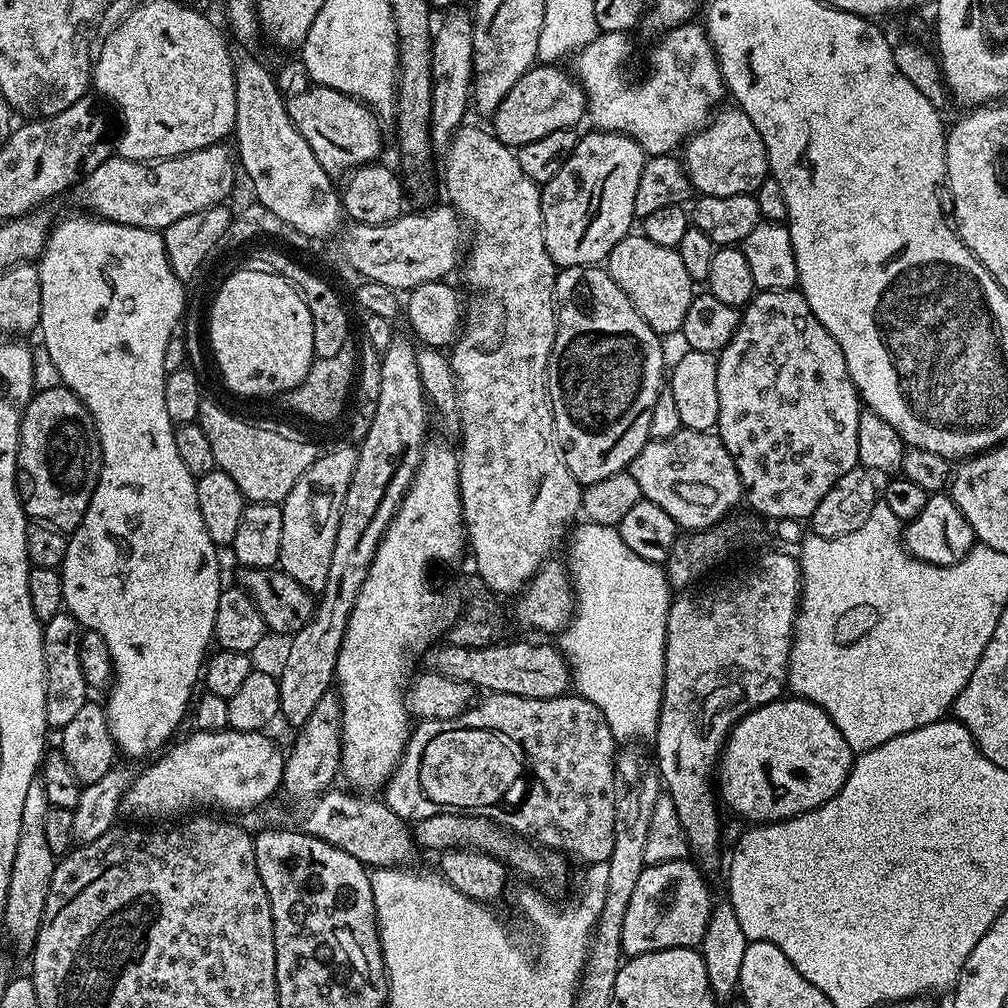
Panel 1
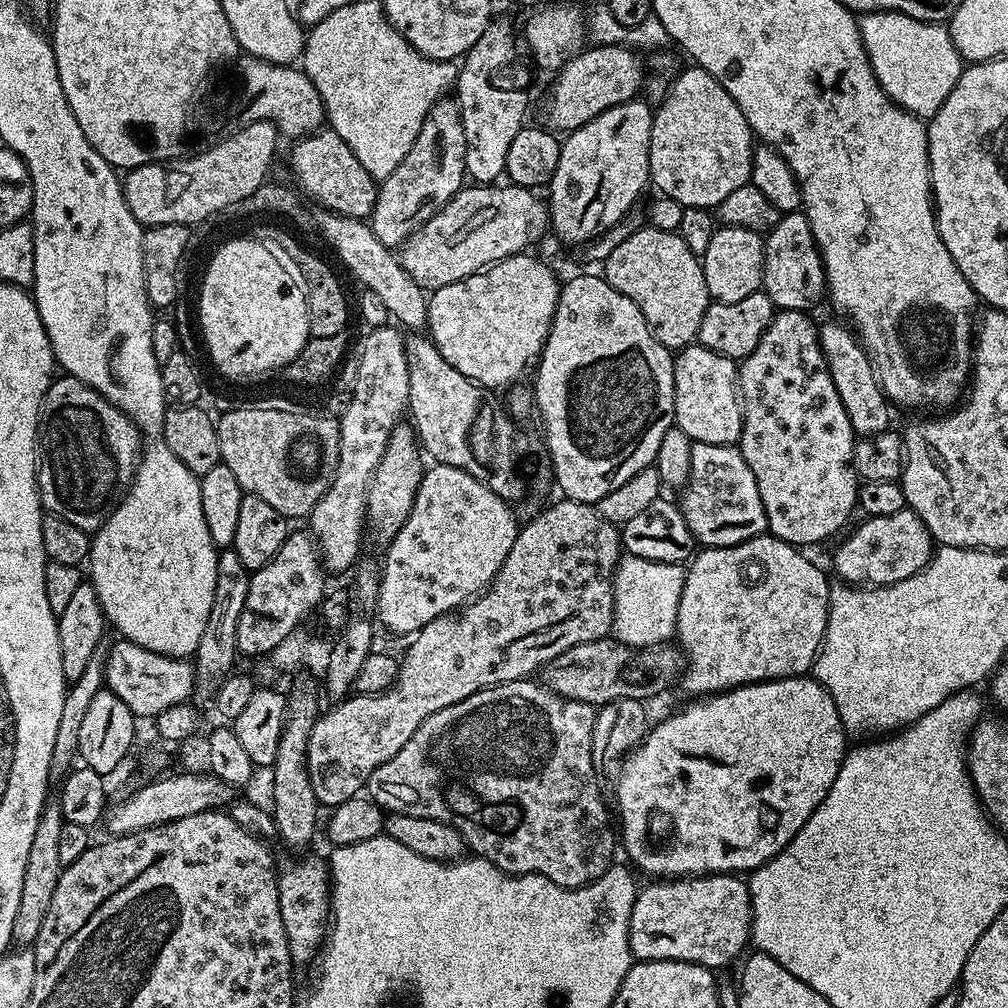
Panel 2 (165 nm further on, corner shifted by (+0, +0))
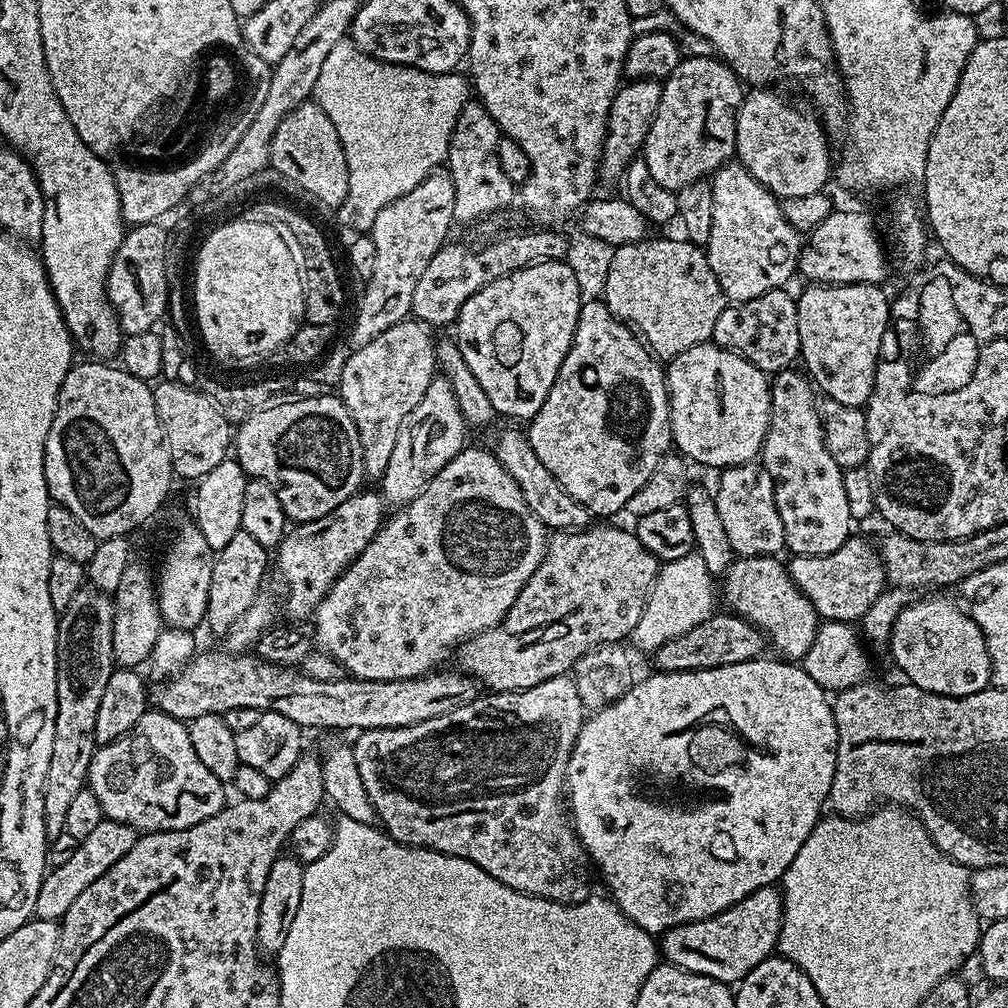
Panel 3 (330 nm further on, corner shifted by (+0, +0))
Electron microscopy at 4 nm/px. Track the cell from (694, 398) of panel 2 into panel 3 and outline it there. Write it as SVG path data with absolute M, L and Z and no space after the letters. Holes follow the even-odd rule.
M709 342L690 346L690 350L682 350L682 354L667 361L666 379L672 443L678 449L679 455L687 458L693 465L705 464L708 468L716 468L715 470L750 464L759 457L760 447L768 433L772 390L769 377L762 370L758 370L758 366Z

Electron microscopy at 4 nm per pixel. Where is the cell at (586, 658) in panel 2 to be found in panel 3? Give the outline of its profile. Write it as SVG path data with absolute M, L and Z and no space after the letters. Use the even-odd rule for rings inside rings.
M714 614L706 618L706 622L698 622L694 630L686 630L686 634L678 634L678 638L657 648L654 652L655 667L662 672L689 672L690 670L710 670L718 666L757 659L763 653L760 651L763 650L765 641L756 625L742 616L727 615Z

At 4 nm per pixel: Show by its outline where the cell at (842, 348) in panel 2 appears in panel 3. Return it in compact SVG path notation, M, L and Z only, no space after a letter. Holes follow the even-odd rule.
M812 284L808 286L801 296L795 297L796 309L798 310L798 338L800 339L800 355L799 359L804 360L803 367L806 369L807 375L810 377L813 385L829 400L834 402L842 402L842 406L847 408L864 408L868 403L870 394L874 390L874 378L876 370L881 363L880 347L884 344L884 335L890 332L890 296L884 293L883 287L874 284Z

